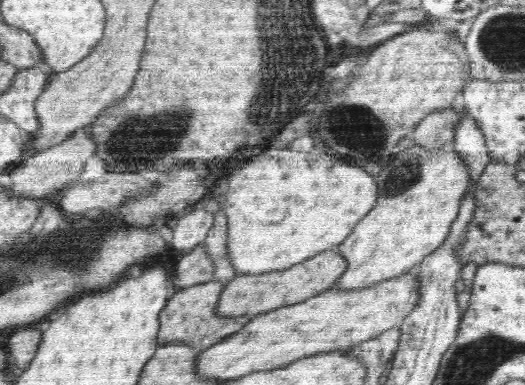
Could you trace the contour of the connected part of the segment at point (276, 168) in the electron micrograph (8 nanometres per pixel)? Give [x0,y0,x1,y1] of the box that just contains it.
[223,146,378,275]

